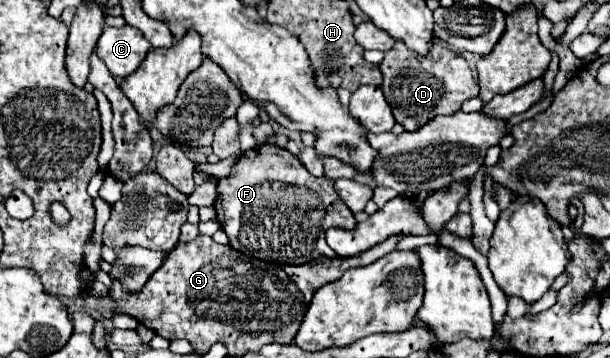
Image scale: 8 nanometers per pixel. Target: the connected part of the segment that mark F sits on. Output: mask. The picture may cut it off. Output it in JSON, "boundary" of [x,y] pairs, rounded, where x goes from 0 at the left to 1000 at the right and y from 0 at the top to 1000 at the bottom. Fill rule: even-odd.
{"boundary":[[[448,399],[402,422],[379,483],[359,500],[356,534],[359,550],[349,578],[356,617],[375,662],[375,684],[428,729],[497,740],[510,723],[546,718],[549,701],[536,690],[533,645],[539,634],[582,634],[579,595],[559,567],[546,528],[546,500],[533,489],[513,494],[480,427]],[[470,634],[484,645],[484,656],[493,656],[493,668],[470,668]]]}

